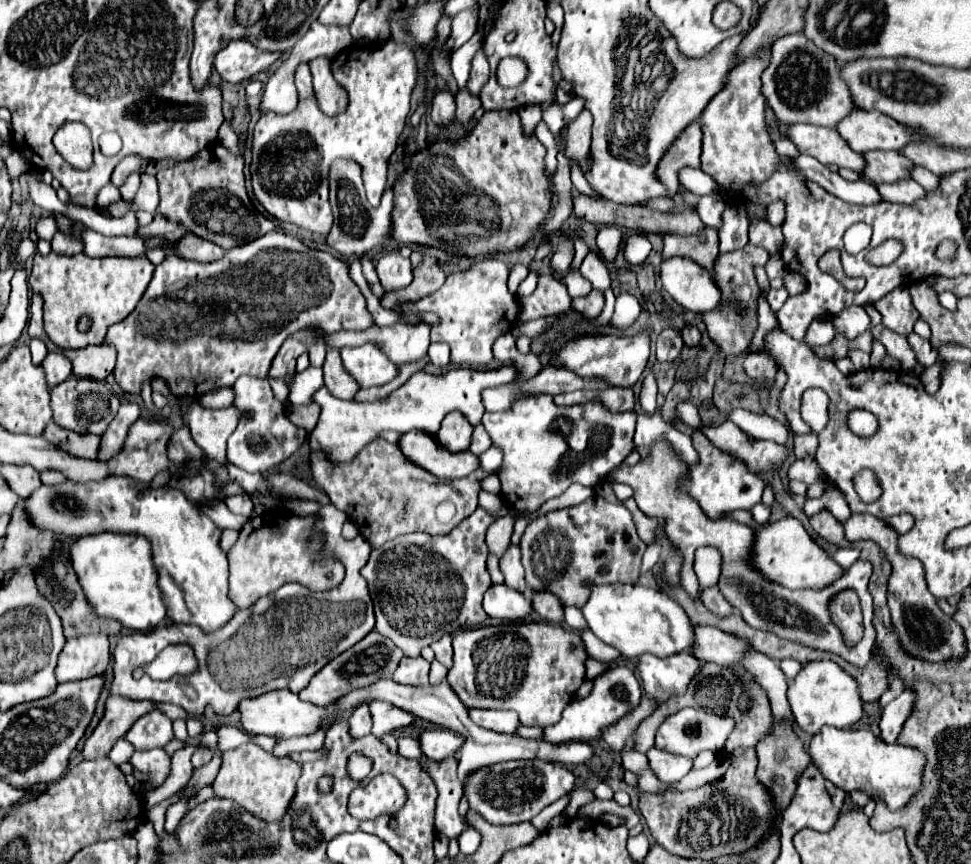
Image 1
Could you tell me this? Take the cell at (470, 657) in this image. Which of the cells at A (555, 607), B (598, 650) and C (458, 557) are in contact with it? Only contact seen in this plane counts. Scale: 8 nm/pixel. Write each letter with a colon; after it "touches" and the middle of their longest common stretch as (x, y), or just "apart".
A: touches (551, 622)
B: touches (582, 644)
C: touches (469, 628)

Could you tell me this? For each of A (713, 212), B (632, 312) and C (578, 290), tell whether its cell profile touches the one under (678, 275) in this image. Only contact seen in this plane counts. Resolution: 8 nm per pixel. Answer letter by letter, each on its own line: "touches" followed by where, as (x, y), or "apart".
A: apart
B: apart
C: apart

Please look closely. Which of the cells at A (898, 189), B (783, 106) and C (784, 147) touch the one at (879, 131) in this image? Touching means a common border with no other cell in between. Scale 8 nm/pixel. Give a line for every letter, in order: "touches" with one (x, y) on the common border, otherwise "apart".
A: apart
B: touches (844, 117)
C: apart

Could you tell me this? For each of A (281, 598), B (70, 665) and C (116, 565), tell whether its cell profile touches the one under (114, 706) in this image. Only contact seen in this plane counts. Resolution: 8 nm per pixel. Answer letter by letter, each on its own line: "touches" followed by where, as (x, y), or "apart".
A: touches (131, 699)
B: apart
C: apart

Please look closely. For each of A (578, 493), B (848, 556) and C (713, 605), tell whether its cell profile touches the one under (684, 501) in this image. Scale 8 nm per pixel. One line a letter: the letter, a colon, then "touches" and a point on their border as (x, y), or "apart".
A: apart
B: touches (851, 564)
C: touches (725, 597)

